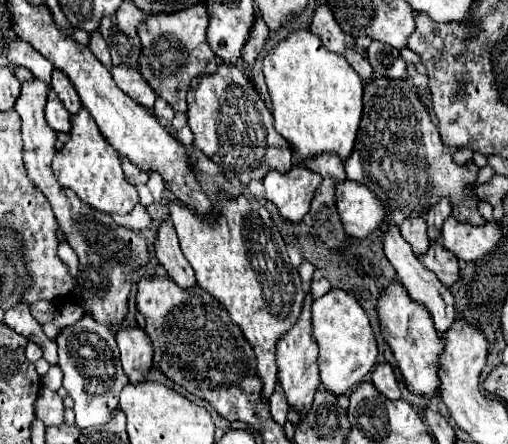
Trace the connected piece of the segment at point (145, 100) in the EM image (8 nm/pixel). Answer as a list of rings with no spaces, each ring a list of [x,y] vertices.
[[[122,64],[122,66],[112,66],[110,74],[116,80],[118,88],[122,92],[126,92],[130,98],[134,98],[138,104],[142,104],[144,108],[152,108],[154,106],[156,94],[154,94],[154,90],[148,86],[148,82],[142,78],[142,74],[138,70],[126,68]]]

